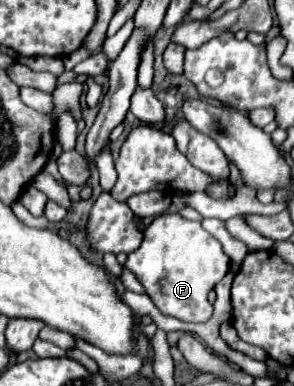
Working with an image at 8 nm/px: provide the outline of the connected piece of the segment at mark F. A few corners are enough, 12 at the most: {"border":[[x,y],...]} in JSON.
{"border":[[164,213],[124,267],[164,315],[204,323],[230,259]]}

